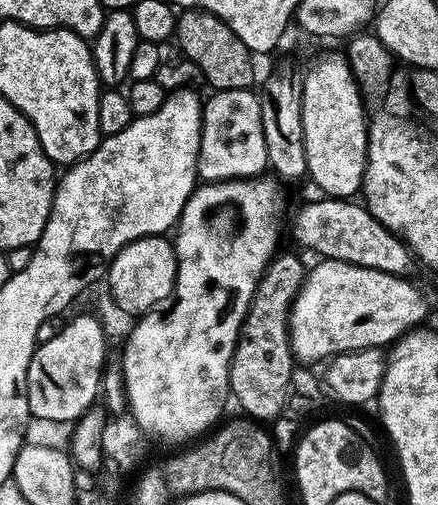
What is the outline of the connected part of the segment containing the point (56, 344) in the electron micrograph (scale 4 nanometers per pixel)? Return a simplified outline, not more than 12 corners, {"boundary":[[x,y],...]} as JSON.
{"boundary":[[93,314],[40,343],[31,415],[79,419],[98,399],[108,346]]}

